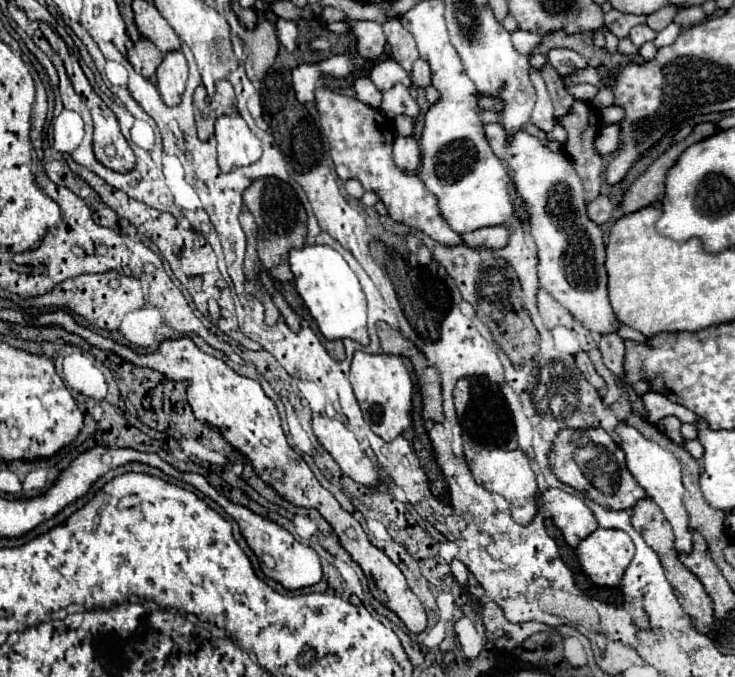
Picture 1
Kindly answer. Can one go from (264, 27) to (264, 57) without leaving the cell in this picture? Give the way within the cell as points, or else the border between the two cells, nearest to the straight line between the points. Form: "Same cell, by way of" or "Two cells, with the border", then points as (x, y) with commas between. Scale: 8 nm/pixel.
Same cell, by way of (266, 42)

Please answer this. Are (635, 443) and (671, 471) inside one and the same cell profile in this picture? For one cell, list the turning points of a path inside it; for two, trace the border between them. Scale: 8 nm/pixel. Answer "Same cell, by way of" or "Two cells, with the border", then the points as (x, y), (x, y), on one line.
Same cell, by way of (652, 457)

